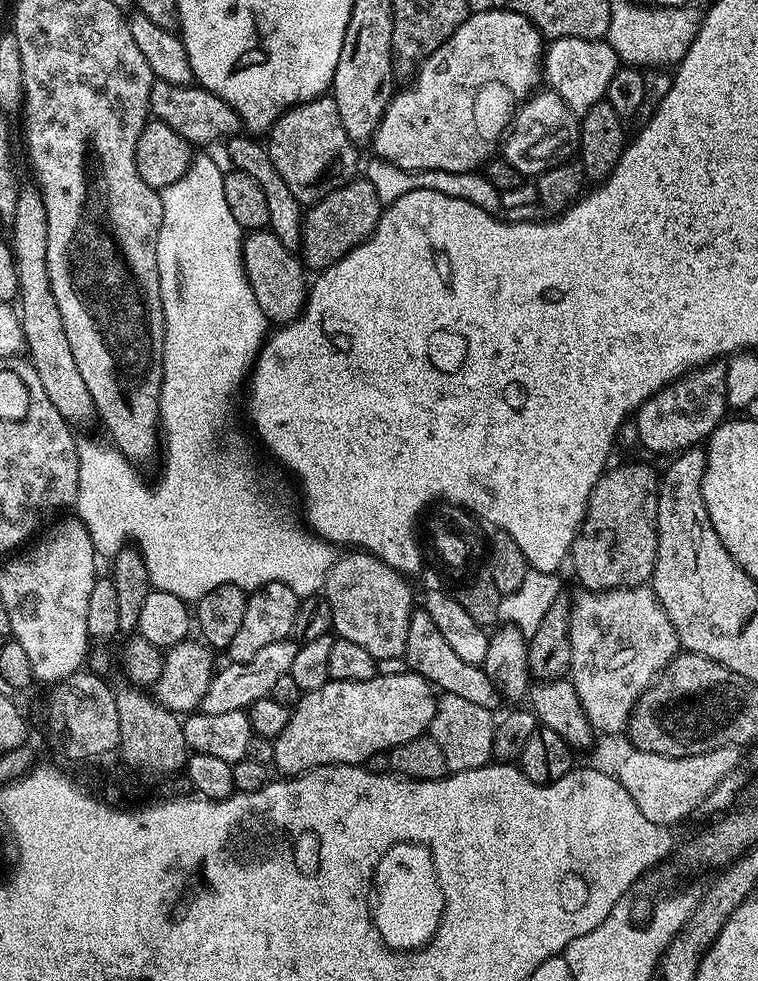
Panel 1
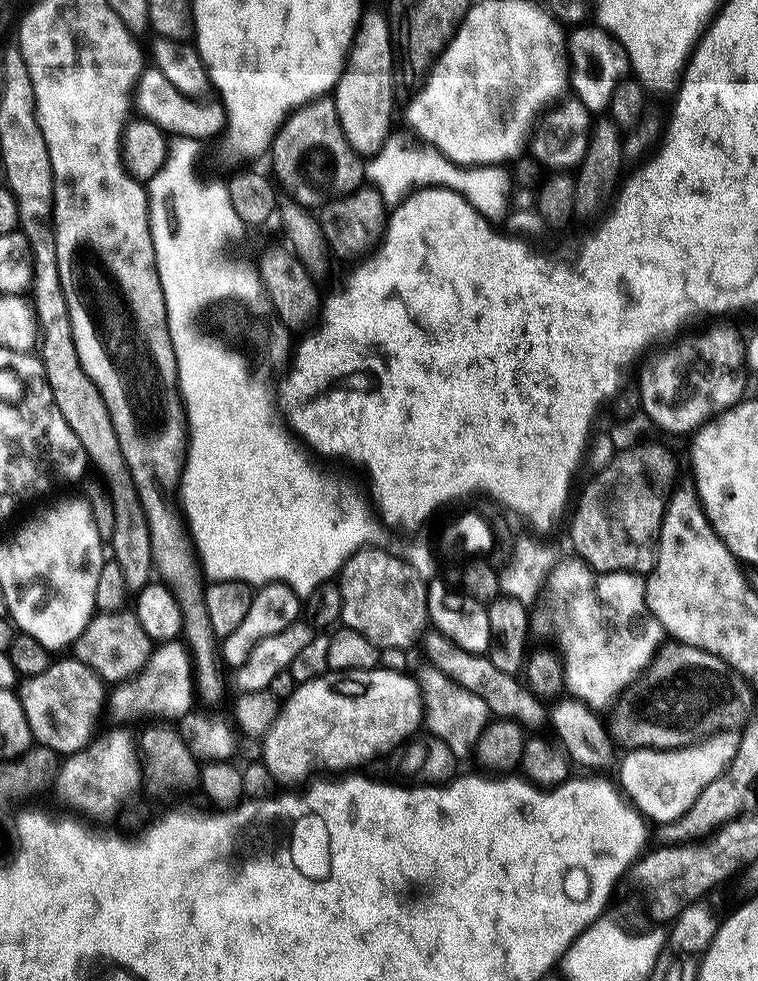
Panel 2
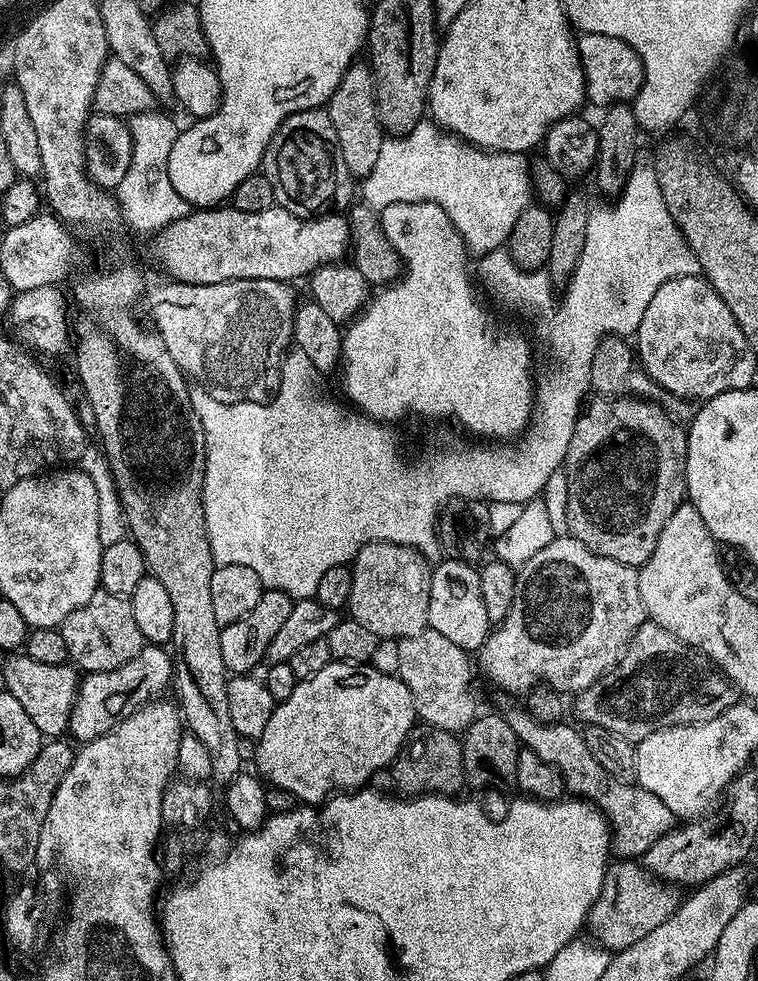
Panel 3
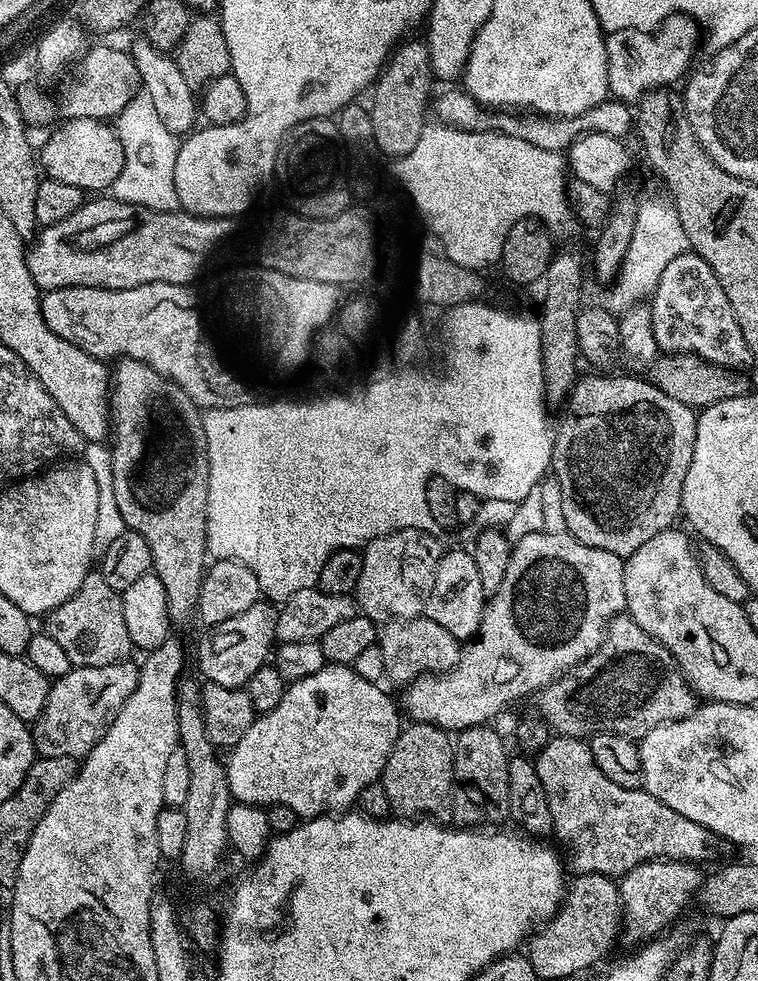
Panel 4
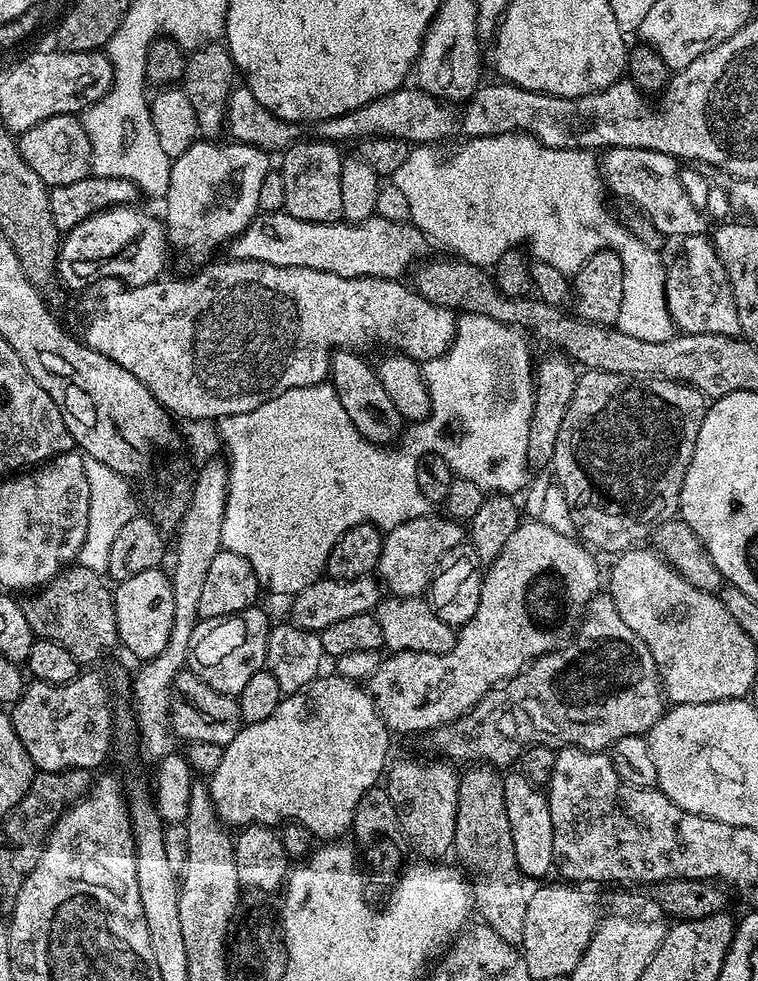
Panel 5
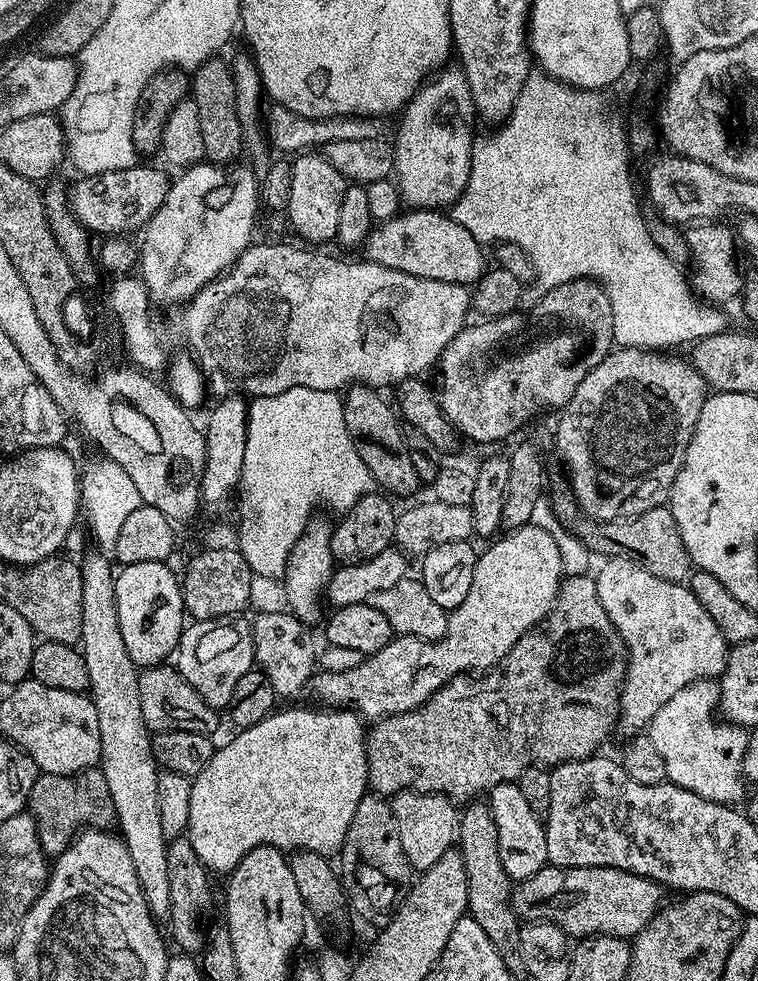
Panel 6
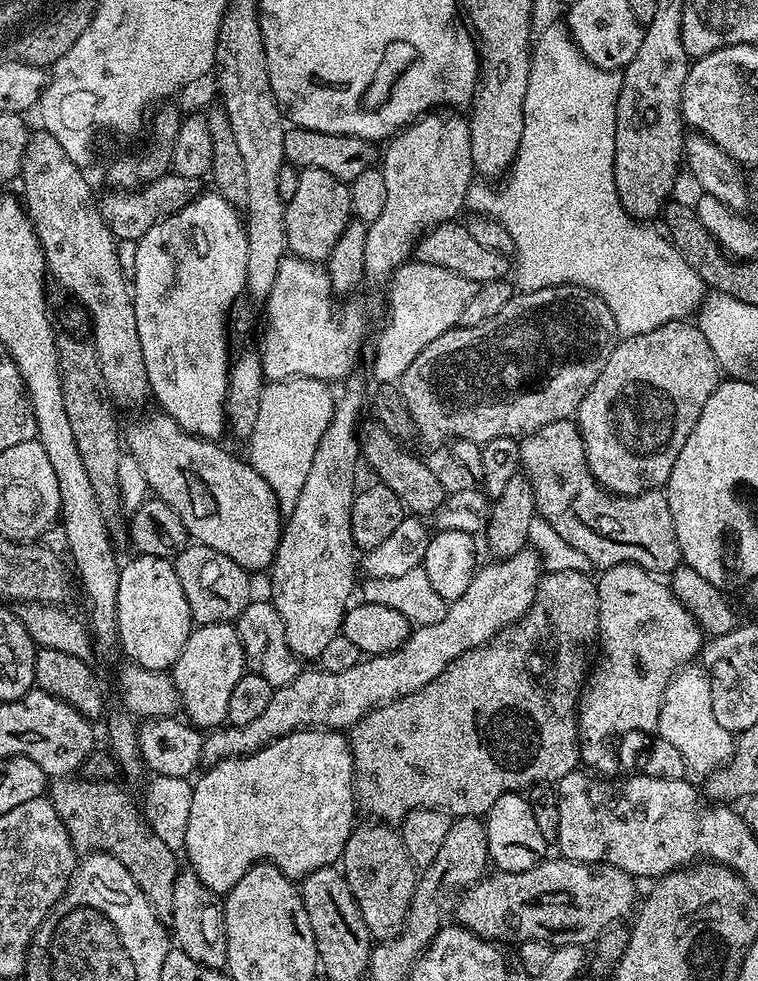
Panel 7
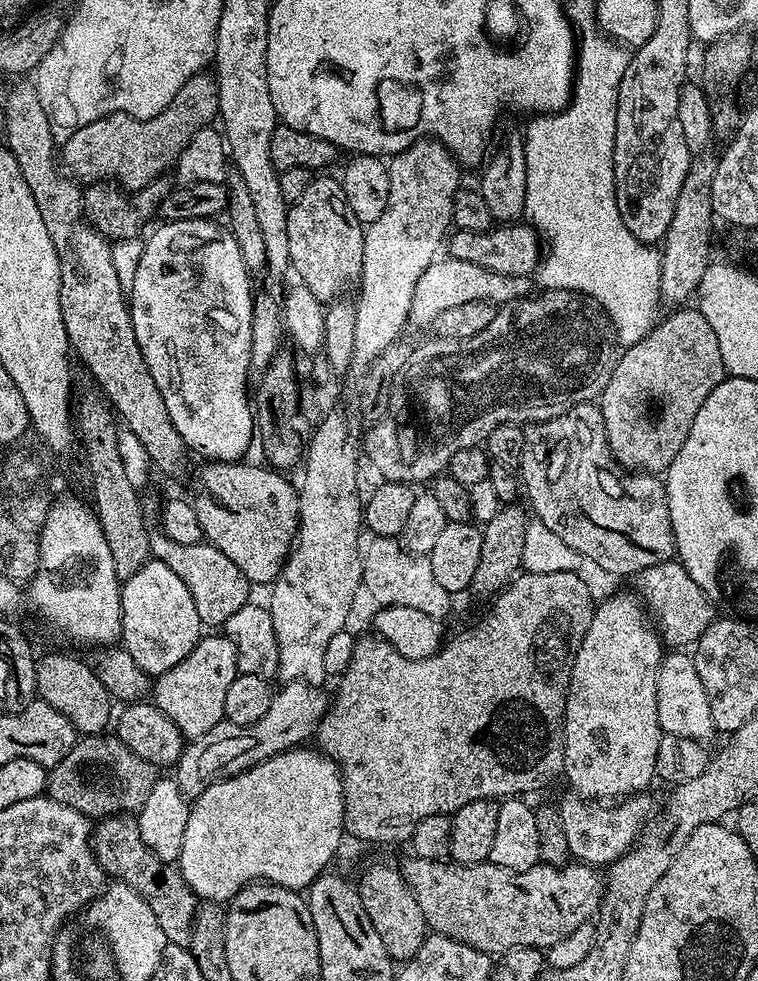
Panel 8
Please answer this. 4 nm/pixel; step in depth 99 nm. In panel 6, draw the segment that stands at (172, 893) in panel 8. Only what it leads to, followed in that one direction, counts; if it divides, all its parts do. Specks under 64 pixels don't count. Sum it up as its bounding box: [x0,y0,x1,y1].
[27,767,116,858]

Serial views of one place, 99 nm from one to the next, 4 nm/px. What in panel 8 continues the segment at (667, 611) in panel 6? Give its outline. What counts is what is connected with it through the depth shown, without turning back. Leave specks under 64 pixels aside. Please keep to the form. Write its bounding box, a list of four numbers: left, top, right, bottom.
[562,592,666,802]

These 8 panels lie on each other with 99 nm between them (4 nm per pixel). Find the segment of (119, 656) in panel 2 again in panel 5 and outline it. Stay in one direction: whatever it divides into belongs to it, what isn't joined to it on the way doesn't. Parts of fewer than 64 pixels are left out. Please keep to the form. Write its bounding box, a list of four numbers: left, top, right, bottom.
[23,566,120,666]

